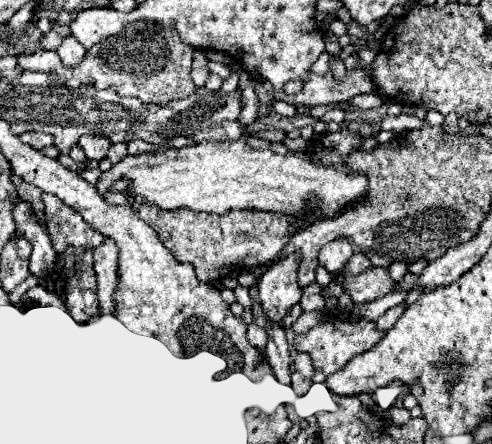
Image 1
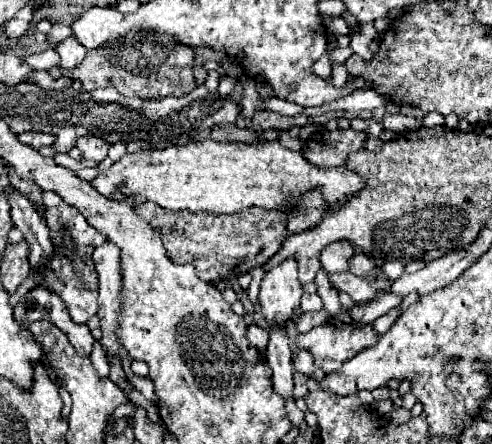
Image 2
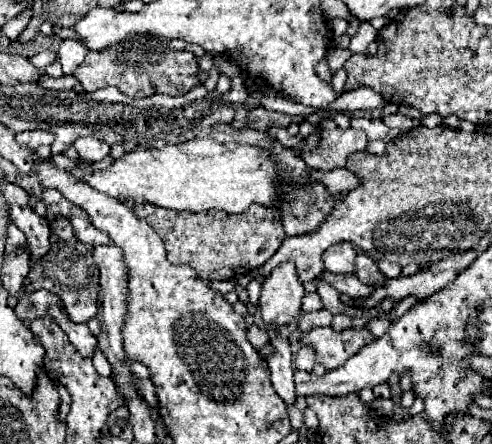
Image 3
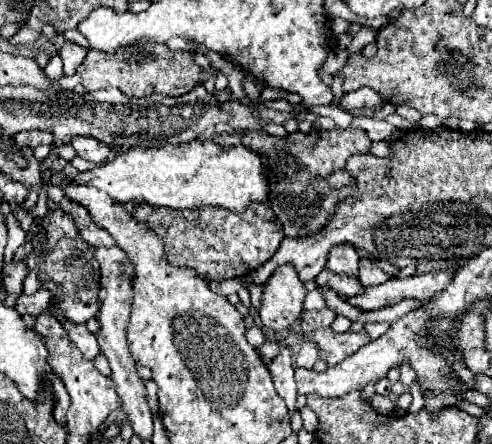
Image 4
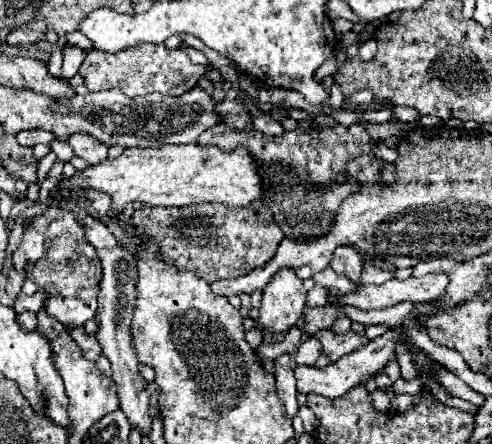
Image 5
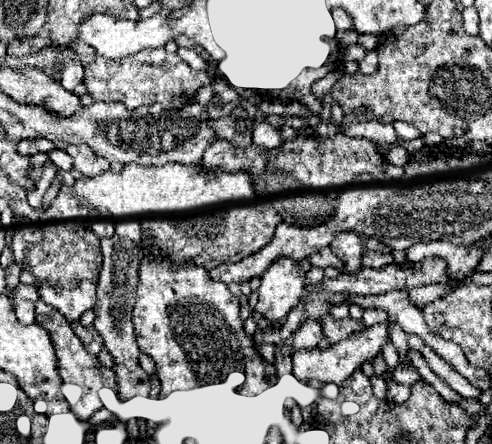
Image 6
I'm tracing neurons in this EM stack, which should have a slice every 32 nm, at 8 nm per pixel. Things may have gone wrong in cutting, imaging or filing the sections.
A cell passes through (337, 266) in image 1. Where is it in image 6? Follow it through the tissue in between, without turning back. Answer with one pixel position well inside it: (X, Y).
(347, 245)

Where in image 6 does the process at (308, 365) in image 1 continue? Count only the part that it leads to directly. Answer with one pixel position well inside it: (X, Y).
(309, 335)

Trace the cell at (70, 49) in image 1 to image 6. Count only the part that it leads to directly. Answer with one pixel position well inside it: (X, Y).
(72, 76)

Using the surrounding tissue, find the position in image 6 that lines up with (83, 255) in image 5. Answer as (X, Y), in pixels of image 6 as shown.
(81, 242)

